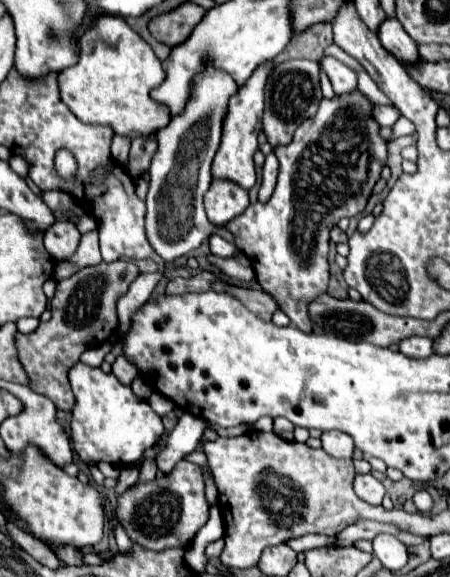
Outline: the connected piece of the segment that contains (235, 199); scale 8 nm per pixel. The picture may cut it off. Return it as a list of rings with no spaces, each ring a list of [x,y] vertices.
[[[213,180],[205,194],[207,218],[213,226],[225,226],[229,220],[243,214],[247,206],[247,190],[239,188],[239,184],[231,184],[231,180]]]

